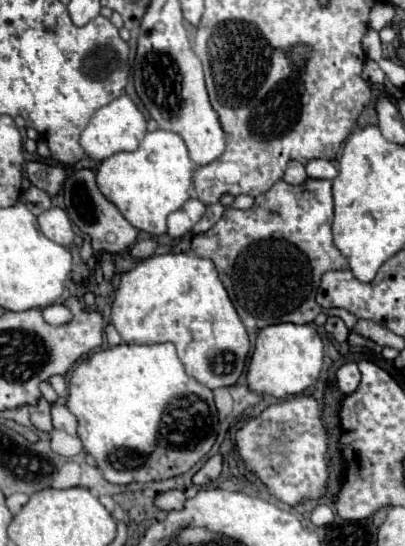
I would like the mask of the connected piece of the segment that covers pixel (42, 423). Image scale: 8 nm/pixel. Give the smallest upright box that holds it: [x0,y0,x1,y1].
[30,399,54,433]

